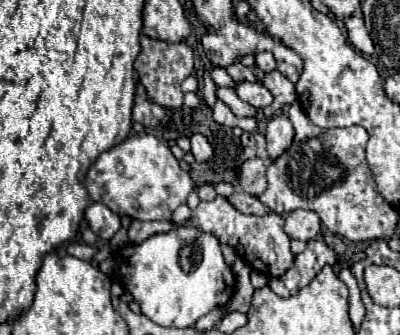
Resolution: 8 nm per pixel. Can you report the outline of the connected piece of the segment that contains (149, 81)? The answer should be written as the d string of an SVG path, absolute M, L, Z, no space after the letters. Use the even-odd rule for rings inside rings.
M140 35L140 45L142 45L142 53L134 63L134 69L138 73L140 83L146 87L148 97L162 107L182 107L184 93L180 89L180 83L194 71L192 49L186 43L164 43L150 39L146 35Z

